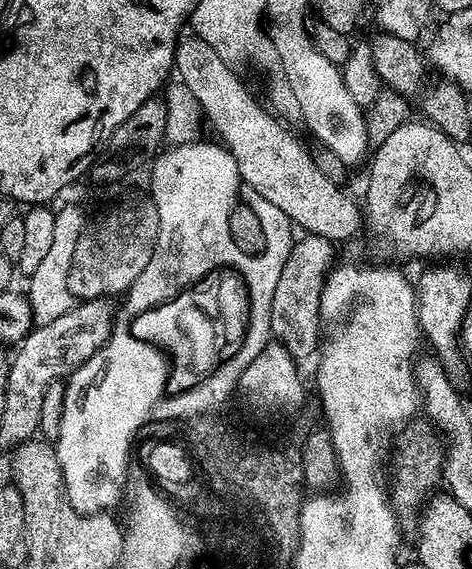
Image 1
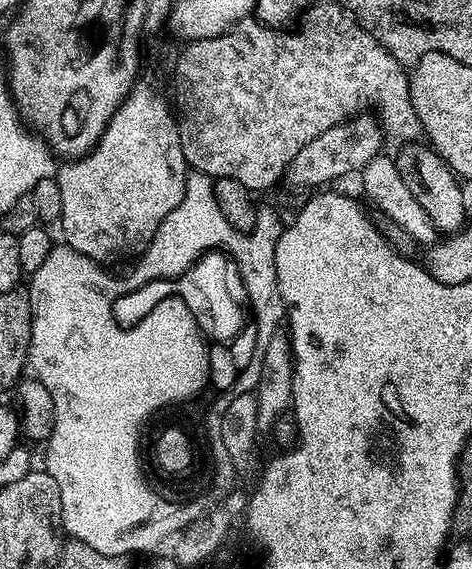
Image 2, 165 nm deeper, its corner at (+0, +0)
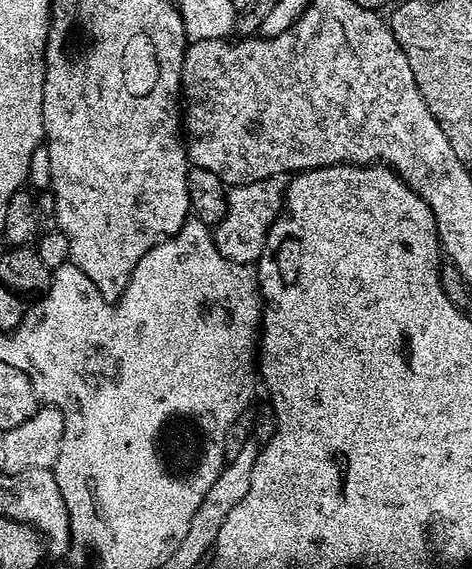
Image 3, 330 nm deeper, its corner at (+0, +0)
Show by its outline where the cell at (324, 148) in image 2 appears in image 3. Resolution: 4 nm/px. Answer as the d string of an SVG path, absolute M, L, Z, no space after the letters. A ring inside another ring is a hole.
M287 175L271 176L249 184L234 184L228 188L226 214L214 228L216 246L222 255L244 264L255 265L259 261L264 252L268 231L284 208L284 198L288 195L288 182Z

